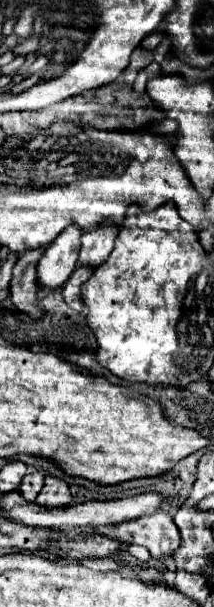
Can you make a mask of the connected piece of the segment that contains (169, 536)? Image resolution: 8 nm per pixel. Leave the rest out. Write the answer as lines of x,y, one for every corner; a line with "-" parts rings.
158,511
154,515
142,515
134,521
126,521
116,525
114,529
92,529
92,527
82,527
82,529
60,529
68,537
76,535
88,535
88,533
100,533
108,535
114,539
120,539
122,543
134,543
134,545
144,545
154,559
168,561
174,557
178,547
182,545
182,537
178,527
174,525
174,519
166,511

